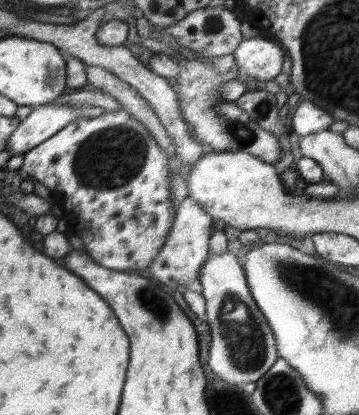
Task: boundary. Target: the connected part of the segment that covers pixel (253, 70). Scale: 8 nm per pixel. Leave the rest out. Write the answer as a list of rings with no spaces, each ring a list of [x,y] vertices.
[[[256,31],[248,32],[233,52],[236,64],[246,70],[251,79],[273,80],[281,73],[283,67],[283,50],[276,43],[258,35]]]

